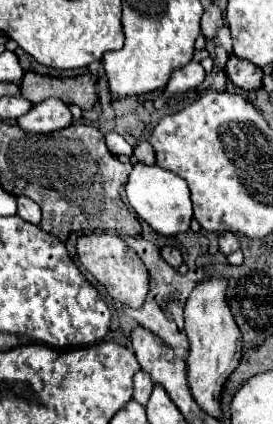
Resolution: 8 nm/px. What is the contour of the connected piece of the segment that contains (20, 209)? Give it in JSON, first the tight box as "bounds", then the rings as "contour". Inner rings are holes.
{"bounds":[17,196,41,224],"contour":[[[19,196],[17,198],[17,216],[23,218],[25,222],[39,224],[41,222],[41,208],[33,200],[29,200],[27,196]]]}

